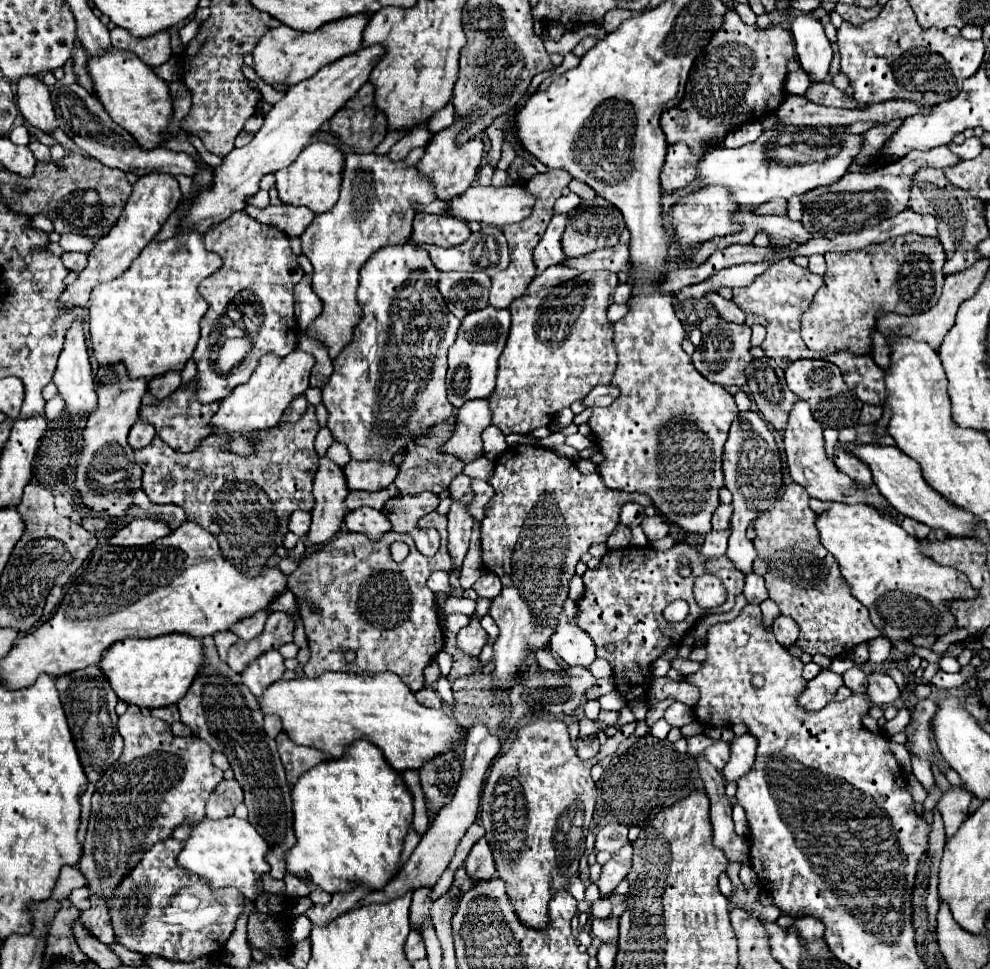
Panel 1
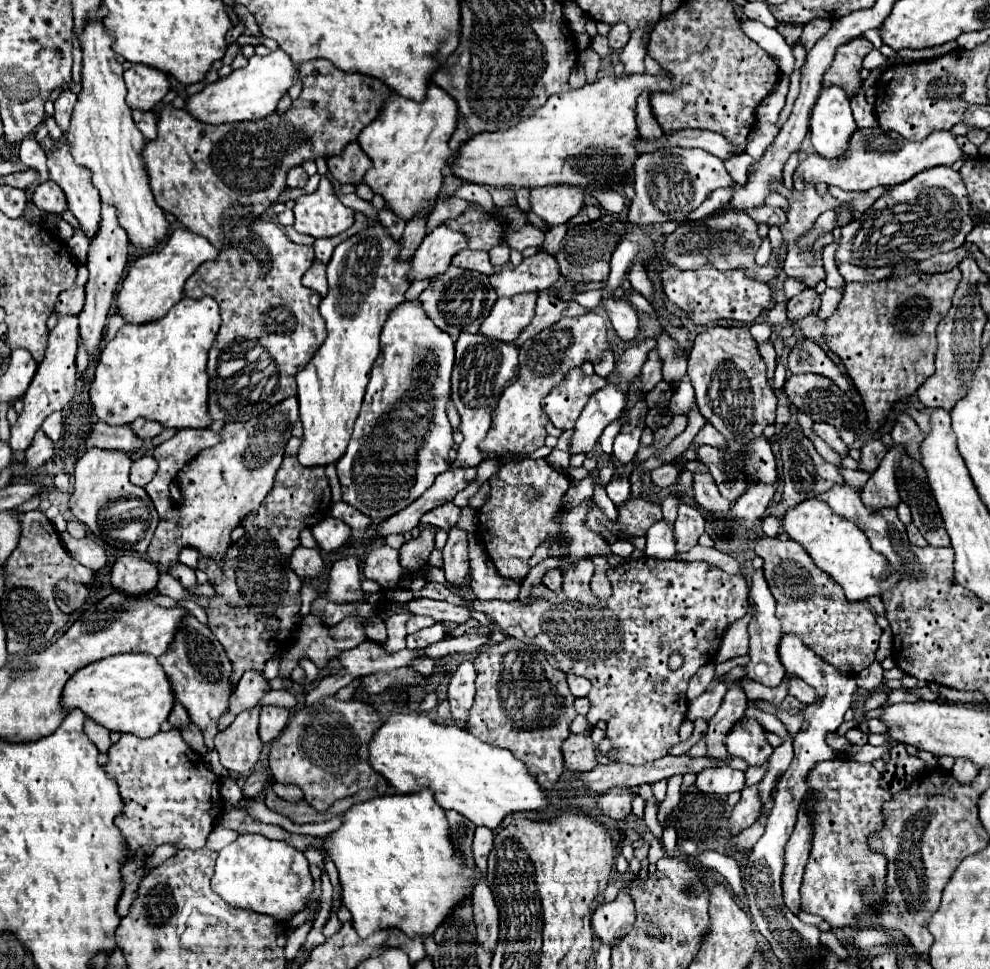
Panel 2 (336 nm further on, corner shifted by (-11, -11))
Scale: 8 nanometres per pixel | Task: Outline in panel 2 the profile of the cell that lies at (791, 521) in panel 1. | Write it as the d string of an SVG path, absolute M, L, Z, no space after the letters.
M765 536L757 540L755 554L765 562L765 580L777 602L783 632L795 632L819 658L843 674L859 674L875 660L881 638L875 614L863 602L847 602L843 588L817 568L801 544Z

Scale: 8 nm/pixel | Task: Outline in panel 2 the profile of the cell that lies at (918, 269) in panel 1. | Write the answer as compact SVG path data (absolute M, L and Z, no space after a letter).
M911 258L907 262L895 262L893 270L895 274L891 278L879 282L845 284L843 300L833 316L827 318L823 334L827 346L843 360L847 374L859 390L873 430L881 426L879 422L885 420L887 412L897 400L911 396L933 374L933 360L937 352L935 328L951 308L951 298L955 294L957 282L961 280L961 270L957 266L945 274L921 274L921 270L915 270L915 262L911 262Z

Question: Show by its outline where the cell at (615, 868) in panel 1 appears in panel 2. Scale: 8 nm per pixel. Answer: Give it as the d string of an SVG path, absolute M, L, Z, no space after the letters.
M627 884L621 886L613 902L599 904L591 918L593 930L603 942L611 944L613 940L625 936L635 922L635 906L627 888L629 888Z

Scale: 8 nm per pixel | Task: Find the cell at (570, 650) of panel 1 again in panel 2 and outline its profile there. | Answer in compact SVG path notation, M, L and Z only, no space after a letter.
M567 674L567 682L569 682L569 688L575 696L587 696L591 690L591 682L587 682L587 678L583 678L583 676Z

